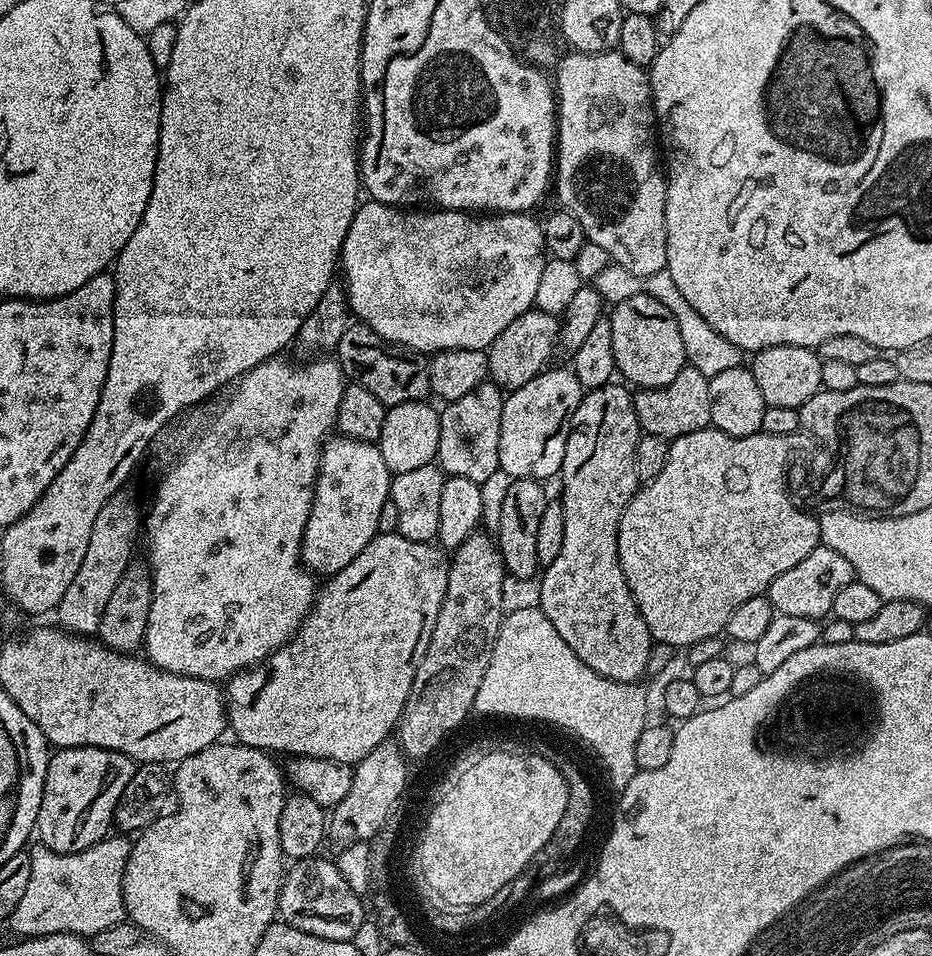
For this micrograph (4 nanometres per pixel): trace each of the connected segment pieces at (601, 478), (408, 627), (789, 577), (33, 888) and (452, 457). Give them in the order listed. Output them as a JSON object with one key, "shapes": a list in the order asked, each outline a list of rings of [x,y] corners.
{"shapes":[[[[609,382],[601,388],[585,391],[578,410],[572,415],[572,429],[566,442],[566,454],[560,467],[559,483],[564,483],[564,517],[566,534],[562,534],[562,550],[558,558],[543,569],[540,580],[540,611],[550,618],[554,630],[562,634],[566,646],[598,674],[614,682],[635,684],[652,662],[654,641],[638,606],[632,597],[630,586],[622,574],[618,558],[618,530],[626,506],[638,491],[636,478],[636,451],[642,429],[636,417],[636,401],[633,393],[623,383]]],[[[396,532],[377,534],[360,551],[358,558],[354,558],[354,562],[350,562],[340,572],[335,573],[329,579],[332,581],[325,588],[323,585],[322,591],[317,595],[316,603],[313,604],[300,631],[292,637],[288,644],[283,644],[273,656],[268,657],[266,666],[257,666],[238,672],[227,681],[228,723],[231,731],[236,731],[235,739],[241,744],[248,744],[251,748],[262,748],[272,754],[289,752],[287,755],[292,758],[313,756],[353,766],[362,758],[366,758],[376,746],[383,744],[397,731],[400,717],[404,715],[404,707],[408,701],[408,695],[412,693],[418,666],[430,646],[430,638],[434,634],[434,626],[438,622],[438,614],[442,610],[442,602],[446,598],[448,566],[449,561],[446,559],[445,553],[435,543],[419,544],[413,540],[407,540],[405,536]]],[[[821,546],[810,550],[810,554],[806,554],[806,558],[798,562],[798,566],[778,574],[778,578],[774,578],[774,582],[768,587],[766,595],[772,603],[773,613],[790,618],[810,618],[820,622],[831,613],[834,598],[838,598],[838,593],[846,586],[850,586],[854,579],[854,566],[850,566],[850,562],[846,562],[846,558],[838,554],[838,550]]],[[[112,834],[84,852],[51,852],[43,846],[31,849],[30,882],[26,882],[26,894],[22,894],[22,902],[14,906],[10,917],[17,937],[71,932],[91,938],[121,923],[126,916],[124,871],[132,845],[127,835]]],[[[485,382],[463,398],[447,401],[440,412],[440,437],[436,460],[448,476],[470,478],[482,485],[500,472],[500,431],[505,393],[497,384]]]]}

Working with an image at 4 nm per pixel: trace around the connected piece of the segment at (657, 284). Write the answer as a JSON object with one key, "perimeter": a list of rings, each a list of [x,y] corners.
{"perimeter":[[[611,262],[605,264],[605,268],[597,274],[594,280],[594,286],[598,294],[602,294],[605,305],[615,306],[618,302],[626,302],[626,298],[635,296],[649,296],[655,298],[657,302],[662,302],[662,306],[666,306],[666,310],[670,310],[670,314],[674,314],[678,322],[678,330],[682,334],[682,346],[686,349],[687,367],[698,370],[698,374],[711,378],[726,370],[741,367],[745,363],[745,353],[741,352],[738,346],[734,346],[730,338],[722,338],[722,334],[718,334],[718,330],[714,330],[714,326],[710,326],[710,322],[706,322],[706,318],[702,318],[702,314],[698,314],[698,310],[694,310],[690,302],[686,302],[682,290],[678,290],[674,278],[670,278],[666,270],[658,274],[639,276],[630,274],[630,270],[626,270],[620,264]]]}

